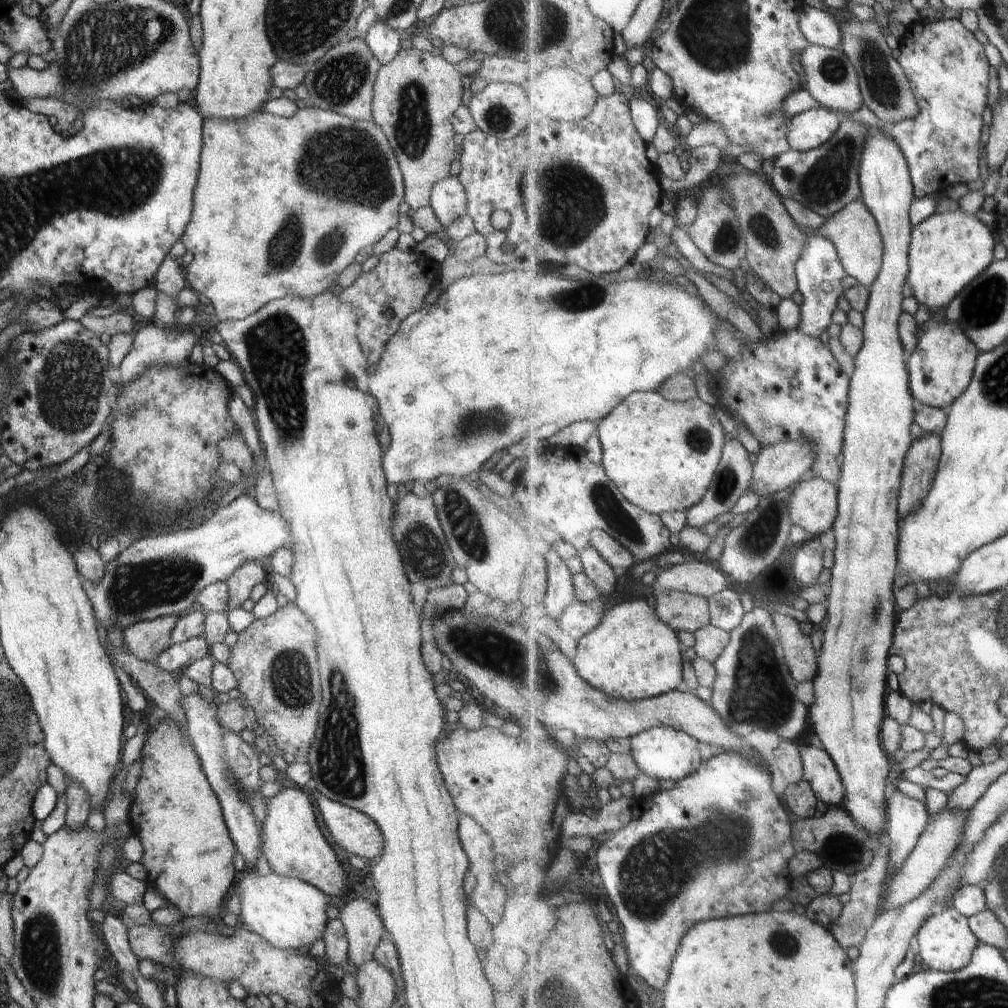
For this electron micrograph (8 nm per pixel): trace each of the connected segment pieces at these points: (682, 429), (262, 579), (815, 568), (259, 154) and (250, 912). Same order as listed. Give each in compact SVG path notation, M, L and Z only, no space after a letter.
M638 392L632 394L623 405L620 405L612 414L606 418L599 426L599 438L603 444L603 464L605 465L607 474L612 478L612 481L622 490L622 493L640 508L648 510L653 514L664 514L664 512L682 512L689 511L696 504L700 504L704 500L704 496L711 490L712 482L716 477L722 458L724 458L725 447L727 444L726 432L722 422L718 420L716 414L717 406L706 404L701 398L693 399L690 401L669 400L660 392Z
M258 560L244 562L226 582L230 588L230 604L228 604L230 608L228 610L242 606L245 600L251 598L252 588L259 583L270 583L270 576L260 566Z
M814 537L799 550L794 563L794 574L803 587L812 587L818 583L824 568L824 544L819 537Z
M309 104L307 107L302 108L302 110L299 109L291 118L280 118L278 116L272 116L272 114L263 113L262 111L252 114L252 116L248 116L248 118L242 118L242 120L218 120L218 118L208 118L208 120L203 122L203 136L198 177L196 186L193 190L194 205L192 216L189 224L186 226L181 242L184 244L187 251L190 251L194 255L192 263L187 268L184 268L187 287L190 287L198 294L204 294L204 296L210 300L212 307L215 309L214 316L219 321L244 320L244 318L248 318L248 316L255 314L258 310L260 310L260 308L262 308L262 306L268 304L268 302L274 301L274 298L284 298L284 296L288 296L288 294L298 294L298 296L302 296L302 298L312 298L312 296L318 296L318 294L322 294L322 292L327 292L336 288L340 274L342 274L348 266L355 262L356 255L360 252L360 250L363 248L369 250L374 244L379 242L386 234L388 234L390 230L396 230L398 227L400 203L405 201L403 176L401 174L397 158L394 154L394 150L390 148L390 144L388 144L388 140L384 135L384 132L376 126L374 121L360 122L360 120L350 120L350 118L340 116L340 114L336 114L336 112L322 110Z
M256 867L247 870L247 873L248 876L238 883L240 925L266 938L278 949L311 948L314 942L324 939L326 922L329 922L326 909L330 898L318 888L296 878L280 876L276 872L261 876Z

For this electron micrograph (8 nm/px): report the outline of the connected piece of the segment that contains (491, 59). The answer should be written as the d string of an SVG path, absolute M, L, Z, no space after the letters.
M488 55L480 63L477 77L488 83L511 83L522 86L524 78L530 78L530 64L516 62L510 56Z

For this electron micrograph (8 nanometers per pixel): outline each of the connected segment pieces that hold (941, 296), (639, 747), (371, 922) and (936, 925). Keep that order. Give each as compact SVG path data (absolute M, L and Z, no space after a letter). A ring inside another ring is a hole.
M962 208L954 212L936 212L928 221L915 226L913 236L909 284L913 286L917 300L934 315L944 314L980 274L991 269L994 248L1000 241L997 230L990 229L977 214L968 214Z
M658 726L631 739L634 758L638 760L642 771L658 779L670 778L676 783L685 777L692 776L703 766L702 742L692 734L678 730L674 726Z
M362 897L353 898L342 908L339 920L348 940L347 956L355 969L372 960L376 946L380 944L383 923L377 906Z
M954 906L952 908L938 909L935 916L932 916L926 926L922 928L917 937L918 953L930 969L946 971L951 973L965 969L973 962L976 950L982 944L976 932L970 925L970 917L959 912Z

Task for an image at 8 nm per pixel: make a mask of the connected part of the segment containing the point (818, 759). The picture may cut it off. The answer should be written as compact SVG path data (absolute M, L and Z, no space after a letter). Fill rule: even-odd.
M811 743L802 749L806 779L812 784L817 798L828 807L842 806L846 800L846 785L832 756Z

